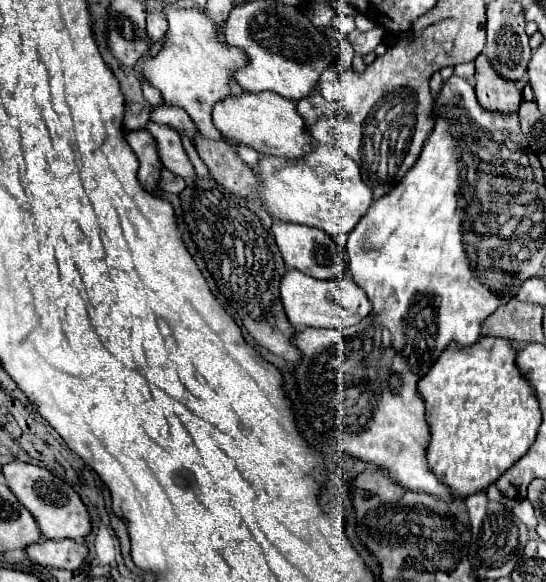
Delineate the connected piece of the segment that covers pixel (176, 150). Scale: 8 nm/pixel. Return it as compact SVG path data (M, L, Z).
M148 123L146 129L154 135L154 139L158 143L158 153L160 153L164 167L168 171L172 171L174 175L184 177L186 181L194 181L196 173L194 173L194 167L182 147L180 135L176 131L172 131L170 127L156 125L156 123Z

